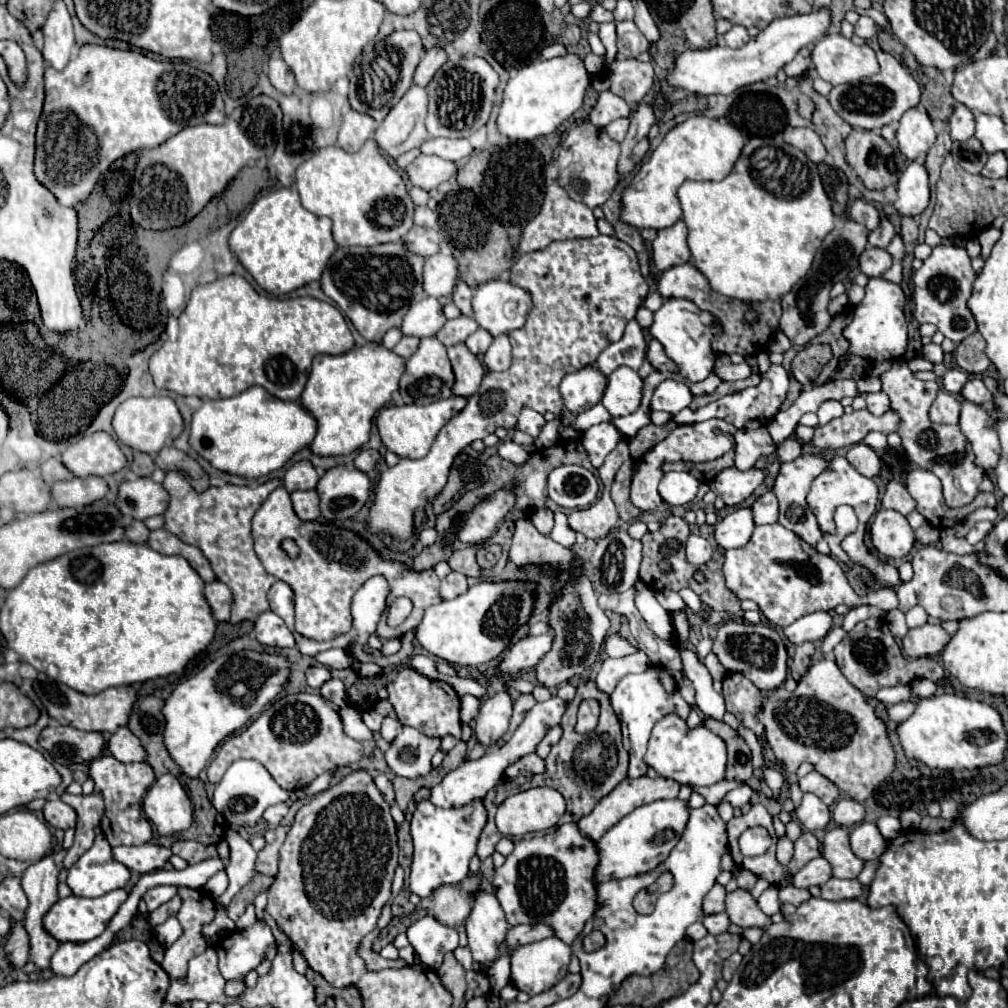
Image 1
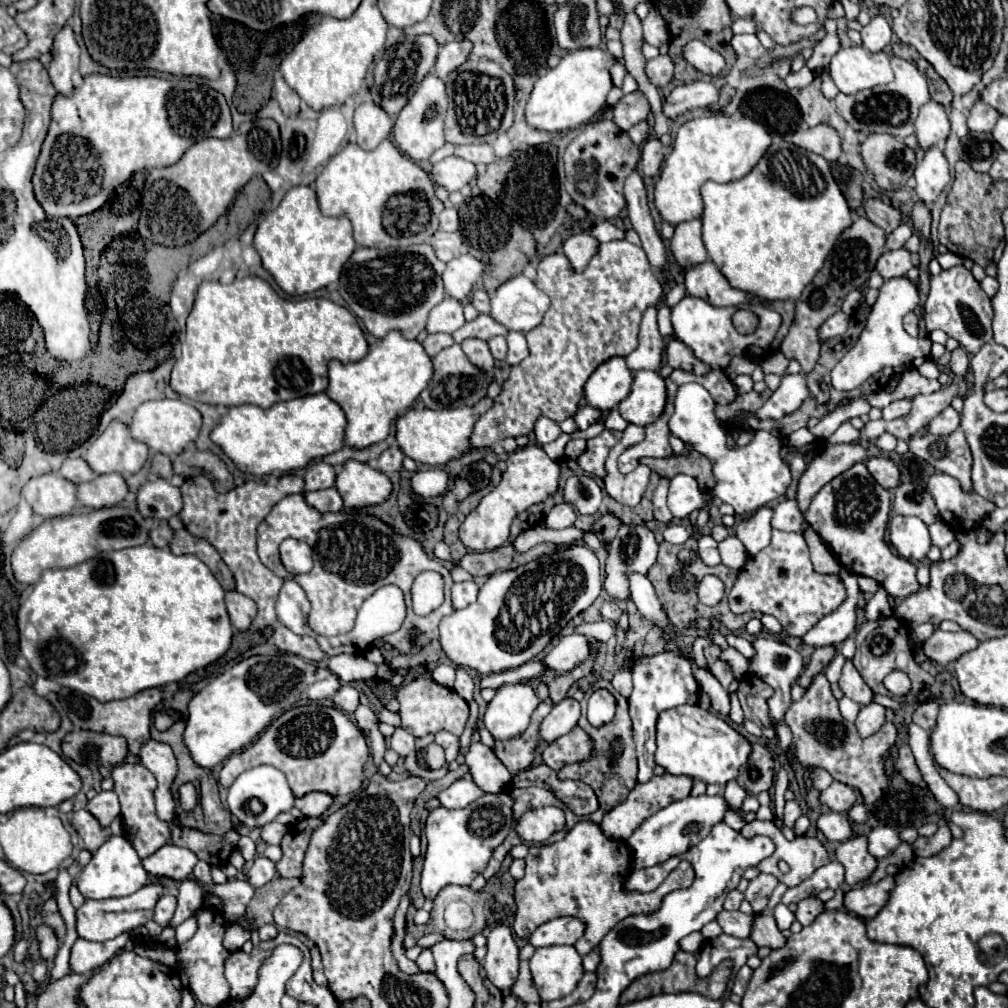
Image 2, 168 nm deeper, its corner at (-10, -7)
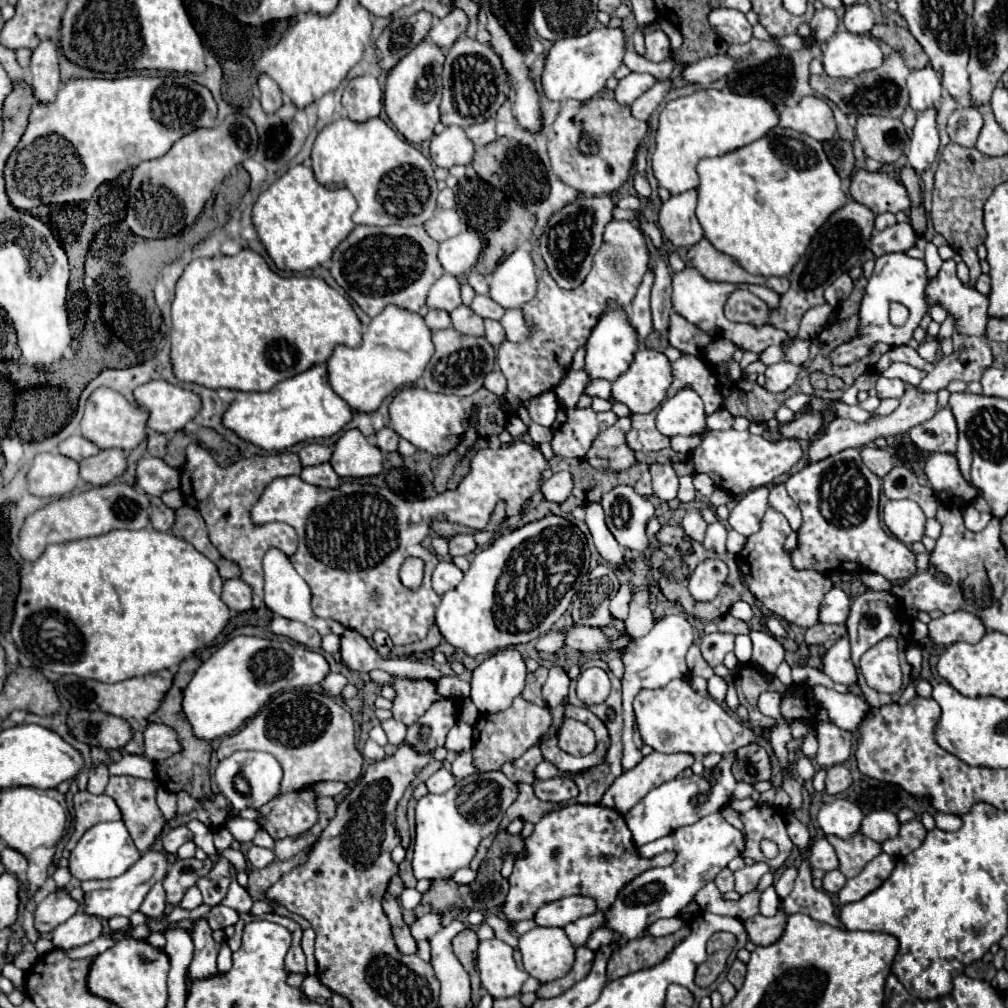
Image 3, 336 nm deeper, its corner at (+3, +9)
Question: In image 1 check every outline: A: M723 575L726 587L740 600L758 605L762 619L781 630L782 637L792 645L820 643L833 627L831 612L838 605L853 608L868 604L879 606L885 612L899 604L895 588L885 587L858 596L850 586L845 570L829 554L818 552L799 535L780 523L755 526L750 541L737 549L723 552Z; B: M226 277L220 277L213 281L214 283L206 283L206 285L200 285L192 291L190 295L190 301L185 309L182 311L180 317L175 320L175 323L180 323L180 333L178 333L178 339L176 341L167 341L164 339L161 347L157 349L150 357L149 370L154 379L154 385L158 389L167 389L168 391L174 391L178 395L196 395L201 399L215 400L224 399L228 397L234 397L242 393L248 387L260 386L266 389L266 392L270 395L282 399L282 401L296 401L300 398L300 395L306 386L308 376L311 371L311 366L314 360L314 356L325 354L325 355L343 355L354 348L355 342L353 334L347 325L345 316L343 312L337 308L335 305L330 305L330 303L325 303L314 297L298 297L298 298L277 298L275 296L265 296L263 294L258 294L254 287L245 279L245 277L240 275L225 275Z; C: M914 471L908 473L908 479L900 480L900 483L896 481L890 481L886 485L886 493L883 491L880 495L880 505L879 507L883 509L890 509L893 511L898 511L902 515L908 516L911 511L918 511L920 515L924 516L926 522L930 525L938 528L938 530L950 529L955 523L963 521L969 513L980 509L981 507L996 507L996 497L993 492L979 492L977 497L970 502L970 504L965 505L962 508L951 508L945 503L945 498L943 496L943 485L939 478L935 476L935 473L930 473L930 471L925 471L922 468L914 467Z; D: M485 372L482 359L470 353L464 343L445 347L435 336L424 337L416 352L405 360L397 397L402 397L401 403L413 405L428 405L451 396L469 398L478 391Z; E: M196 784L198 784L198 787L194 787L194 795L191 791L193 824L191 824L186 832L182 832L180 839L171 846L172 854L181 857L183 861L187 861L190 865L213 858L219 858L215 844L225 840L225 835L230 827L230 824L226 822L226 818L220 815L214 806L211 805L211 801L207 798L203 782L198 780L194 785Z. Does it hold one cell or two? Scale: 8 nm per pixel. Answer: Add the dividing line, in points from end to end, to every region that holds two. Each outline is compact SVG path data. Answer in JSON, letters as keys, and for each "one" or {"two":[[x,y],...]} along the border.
{"A":{"two":[[830,612],[809,612],[784,626],[781,630]]},"B":"one","C":{"two":[[903,480],[907,492],[915,502],[915,509]]},"D":{"two":[[447,347],[446,356],[453,375],[451,386],[451,393],[453,395]]},"E":{"two":[[180,839],[193,839],[203,844],[214,844]]}}

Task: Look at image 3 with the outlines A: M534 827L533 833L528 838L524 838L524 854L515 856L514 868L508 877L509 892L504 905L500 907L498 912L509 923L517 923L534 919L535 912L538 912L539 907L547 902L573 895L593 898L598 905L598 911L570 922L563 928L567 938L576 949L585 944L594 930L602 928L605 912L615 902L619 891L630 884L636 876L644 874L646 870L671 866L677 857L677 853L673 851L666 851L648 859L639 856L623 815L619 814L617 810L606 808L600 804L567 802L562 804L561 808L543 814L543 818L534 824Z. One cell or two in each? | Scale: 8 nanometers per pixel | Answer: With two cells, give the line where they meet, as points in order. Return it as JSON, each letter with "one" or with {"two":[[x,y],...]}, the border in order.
{"A":"one"}

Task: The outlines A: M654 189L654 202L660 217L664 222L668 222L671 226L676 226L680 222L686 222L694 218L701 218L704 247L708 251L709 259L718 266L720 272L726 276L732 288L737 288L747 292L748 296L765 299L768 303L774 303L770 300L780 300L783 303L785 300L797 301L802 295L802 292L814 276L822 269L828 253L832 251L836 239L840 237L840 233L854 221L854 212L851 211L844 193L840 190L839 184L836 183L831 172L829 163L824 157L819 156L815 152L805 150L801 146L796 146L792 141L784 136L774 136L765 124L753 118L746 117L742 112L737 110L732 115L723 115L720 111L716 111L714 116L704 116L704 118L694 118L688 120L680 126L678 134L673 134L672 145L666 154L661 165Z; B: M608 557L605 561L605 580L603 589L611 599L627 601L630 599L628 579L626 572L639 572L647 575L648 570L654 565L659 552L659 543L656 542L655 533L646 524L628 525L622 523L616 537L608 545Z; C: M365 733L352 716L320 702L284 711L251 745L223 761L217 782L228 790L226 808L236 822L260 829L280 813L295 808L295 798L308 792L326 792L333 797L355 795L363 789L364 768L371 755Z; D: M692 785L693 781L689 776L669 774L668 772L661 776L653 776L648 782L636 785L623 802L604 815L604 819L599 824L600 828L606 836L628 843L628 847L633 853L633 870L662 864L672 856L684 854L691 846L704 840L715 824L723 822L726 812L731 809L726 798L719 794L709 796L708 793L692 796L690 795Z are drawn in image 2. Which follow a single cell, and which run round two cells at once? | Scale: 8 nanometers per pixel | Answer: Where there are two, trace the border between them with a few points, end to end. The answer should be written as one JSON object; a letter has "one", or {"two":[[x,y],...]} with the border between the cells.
{"A":{"two":[[774,136],[761,158],[742,177],[725,182],[707,180],[700,187],[701,217]]},"B":"one","C":{"two":[[226,788],[246,769],[268,764],[285,775],[295,797]]},"D":{"two":[[689,795],[671,801],[652,813],[624,840]]}}

